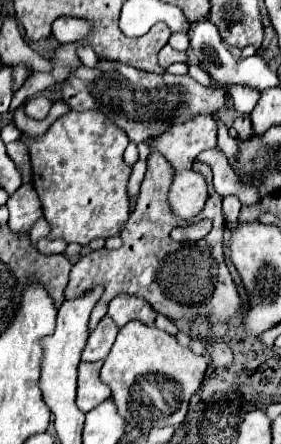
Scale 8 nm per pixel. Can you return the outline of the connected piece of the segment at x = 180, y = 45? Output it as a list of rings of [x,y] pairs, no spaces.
[[[185,31],[173,33],[171,39],[169,39],[169,45],[173,49],[177,49],[177,51],[187,51],[187,47],[189,47],[189,33],[185,33]]]

